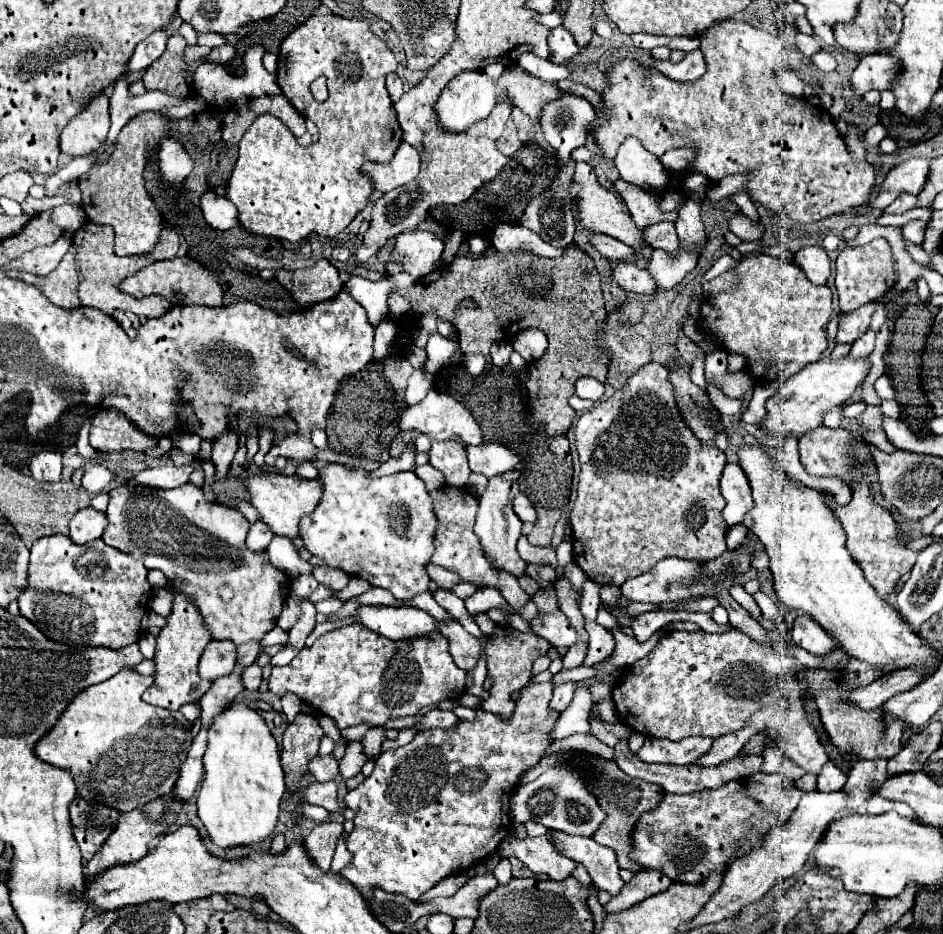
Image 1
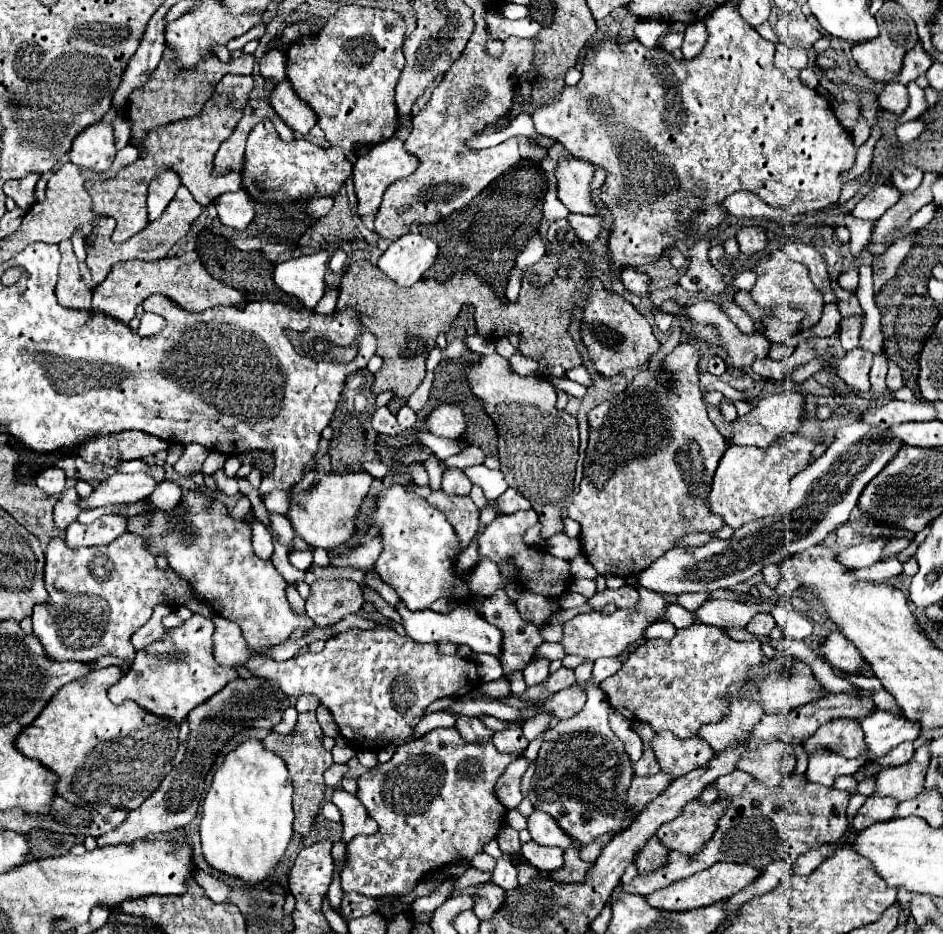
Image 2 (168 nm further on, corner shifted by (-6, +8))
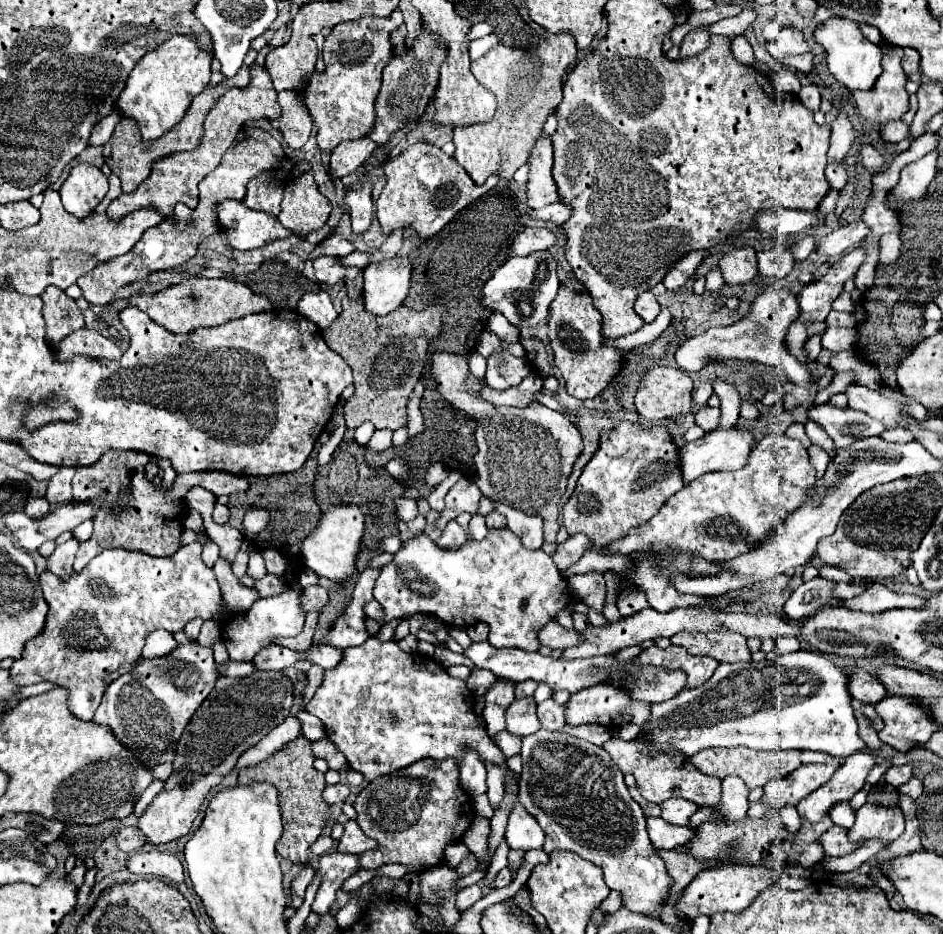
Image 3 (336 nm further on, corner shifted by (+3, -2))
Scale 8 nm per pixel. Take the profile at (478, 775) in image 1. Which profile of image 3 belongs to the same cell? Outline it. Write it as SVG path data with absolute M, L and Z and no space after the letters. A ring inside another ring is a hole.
M421 759L403 771L371 781L357 795L355 811L359 827L379 843L377 849L357 855L361 869L377 869L387 863L399 863L411 871L437 867L445 861L445 847L461 841L475 817L475 813L471 815L471 797L459 783L455 759L443 759L443 763Z

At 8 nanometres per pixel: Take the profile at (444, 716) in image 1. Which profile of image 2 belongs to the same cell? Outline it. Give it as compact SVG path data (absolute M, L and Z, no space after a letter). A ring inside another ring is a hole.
M458 715L456 731L468 743L488 743L492 739L492 735L494 735L494 731L488 729L480 719L476 719L476 717L464 717L464 715Z

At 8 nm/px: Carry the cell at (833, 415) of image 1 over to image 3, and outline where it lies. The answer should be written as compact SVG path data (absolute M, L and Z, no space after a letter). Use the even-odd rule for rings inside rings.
M793 423L789 429L787 429L787 433L785 433L787 437L791 437L791 439L797 439L797 441L801 441L801 445L805 447L805 449L809 449L811 447L811 439L807 437L807 433L805 433L805 425L803 423Z

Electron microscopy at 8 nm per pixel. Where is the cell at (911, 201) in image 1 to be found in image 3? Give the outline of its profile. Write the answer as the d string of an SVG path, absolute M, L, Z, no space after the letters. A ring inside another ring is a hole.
M863 145L863 149L861 149L861 161L863 161L865 167L873 169L875 173L879 173L883 169L883 165L885 165L883 155L873 145Z

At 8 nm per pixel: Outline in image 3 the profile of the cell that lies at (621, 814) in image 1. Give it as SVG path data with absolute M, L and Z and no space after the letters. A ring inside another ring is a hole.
M659 851L659 857L665 861L665 867L667 867L671 879L673 879L669 897L673 895L675 899L679 897L679 893L687 887L687 883L689 883L701 869L721 865L721 863L715 863L715 861L699 863L699 861L691 859L691 857L685 857L685 853L681 853L681 851Z

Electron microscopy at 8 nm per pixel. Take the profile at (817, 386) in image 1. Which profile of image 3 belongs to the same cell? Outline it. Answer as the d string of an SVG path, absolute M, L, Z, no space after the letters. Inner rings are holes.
M741 425L731 427L731 429L715 429L715 431L709 431L705 437L701 437L701 439L697 439L693 443L687 443L679 451L685 483L691 483L693 479L697 479L699 475L703 475L707 471L741 469L747 463L747 457L749 457L755 443L757 443L755 435L747 427L741 427Z

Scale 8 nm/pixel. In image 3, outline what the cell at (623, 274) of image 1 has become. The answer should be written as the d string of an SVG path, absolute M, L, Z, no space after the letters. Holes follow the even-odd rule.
M715 379L713 381L713 389L715 395L721 399L721 427L729 429L739 421L739 405L741 405L741 397L739 391L735 389L735 385L723 381L723 379Z

